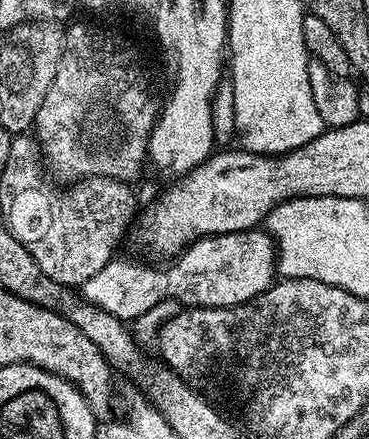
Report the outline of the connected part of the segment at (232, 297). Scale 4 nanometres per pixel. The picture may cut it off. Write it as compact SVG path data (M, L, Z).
M262 229L233 231L227 235L208 235L210 243L198 247L198 299L206 299L206 307L238 307L268 290L276 279L276 245Z

